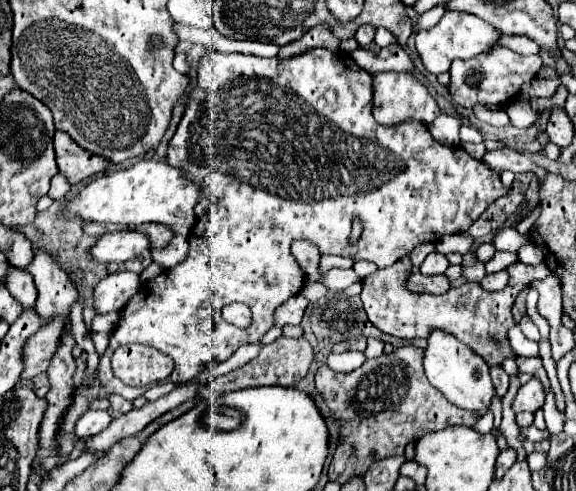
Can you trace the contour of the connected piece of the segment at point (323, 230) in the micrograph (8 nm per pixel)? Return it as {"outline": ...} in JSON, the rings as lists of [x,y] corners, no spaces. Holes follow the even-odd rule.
{"outline":[[[315,47],[315,49],[309,49],[309,51],[301,53],[301,55],[287,57],[287,59],[279,59],[279,57],[265,59],[265,57],[257,57],[257,55],[209,51],[207,55],[203,55],[199,59],[199,65],[197,65],[197,83],[195,83],[193,91],[187,97],[183,119],[181,119],[181,123],[179,123],[173,139],[169,141],[169,147],[167,147],[167,163],[173,165],[173,167],[179,167],[181,171],[185,171],[185,175],[199,175],[201,185],[205,183],[205,175],[207,175],[207,179],[209,179],[207,183],[209,183],[209,189],[211,189],[211,197],[213,197],[215,207],[209,209],[205,215],[201,215],[197,219],[197,223],[195,223],[195,227],[193,227],[193,231],[189,235],[189,253],[187,253],[185,261],[181,261],[179,265],[167,269],[159,277],[141,283],[139,291],[125,305],[125,309],[121,313],[121,319],[119,319],[119,325],[117,325],[117,329],[111,335],[111,343],[109,343],[105,355],[99,361],[99,381],[101,381],[101,387],[95,387],[95,389],[89,389],[89,391],[83,391],[83,387],[77,387],[73,405],[67,409],[67,413],[63,417],[65,421],[61,423],[61,431],[59,431],[59,451],[61,451],[59,455],[69,455],[73,451],[75,441],[77,441],[77,437],[73,433],[73,425],[75,425],[77,417],[87,409],[89,401],[93,401],[95,397],[107,397],[109,393],[119,393],[125,399],[133,401],[135,397],[139,397],[139,395],[143,395],[147,391],[147,387],[131,387],[131,385],[125,385],[119,377],[113,375],[111,355],[113,355],[113,351],[119,345],[143,343],[143,345],[161,349],[163,353],[171,355],[173,361],[175,361],[175,371],[169,375],[169,381],[173,381],[175,385],[181,385],[181,383],[191,381],[193,377],[197,377],[201,371],[211,369],[211,367],[223,363],[241,345],[245,345],[245,343],[259,343],[261,337],[273,327],[273,313],[275,313],[275,309],[279,305],[283,305],[289,297],[297,295],[303,289],[303,287],[297,287],[297,261],[293,259],[293,255],[289,251],[289,247],[291,247],[291,243],[295,239],[305,239],[305,241],[315,243],[321,253],[343,255],[343,257],[349,257],[353,261],[359,261],[359,259],[373,261],[377,267],[383,269],[383,267],[389,267],[389,265],[397,263],[401,257],[407,257],[417,245],[437,243],[447,233],[465,233],[495,199],[507,195],[507,189],[501,185],[499,175],[495,171],[491,171],[483,161],[473,159],[463,147],[441,145],[439,141],[435,141],[423,121],[409,119],[409,121],[401,121],[397,125],[385,127],[385,125],[381,125],[381,123],[375,121],[371,109],[373,109],[373,75],[371,73],[365,73],[365,69],[361,69],[353,61],[353,57],[349,53],[343,53],[343,51],[331,51],[331,49],[325,49],[325,47]],[[353,219],[359,219],[363,223],[363,233],[357,239],[357,243],[351,243],[349,241]],[[235,301],[245,303],[251,309],[251,313],[253,313],[253,323],[247,329],[241,329],[237,325],[231,325],[231,323],[227,323],[221,317],[221,309],[225,305],[229,305],[229,303],[235,303]]]}

